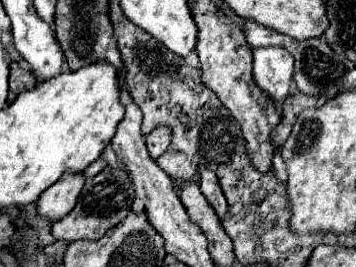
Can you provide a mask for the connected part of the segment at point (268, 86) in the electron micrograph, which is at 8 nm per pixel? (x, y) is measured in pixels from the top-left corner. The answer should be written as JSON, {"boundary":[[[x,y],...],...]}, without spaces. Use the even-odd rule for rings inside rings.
{"boundary":[[[260,47],[254,51],[254,81],[274,101],[284,103],[292,97],[294,57],[282,47]]]}

